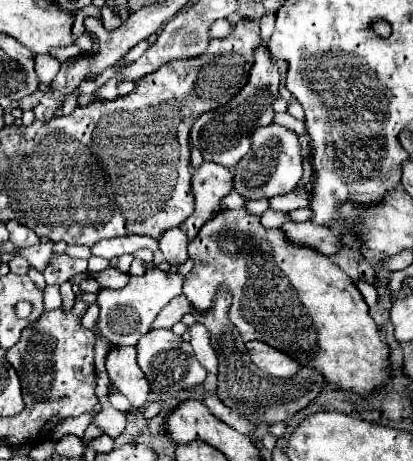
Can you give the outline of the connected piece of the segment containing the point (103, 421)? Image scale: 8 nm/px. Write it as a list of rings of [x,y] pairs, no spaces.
[[[103,401],[101,413],[95,415],[95,419],[93,419],[93,423],[99,425],[105,431],[105,435],[109,435],[113,439],[121,435],[121,431],[125,429],[125,421],[127,421],[127,415],[117,411],[117,409],[113,409],[109,401]]]

